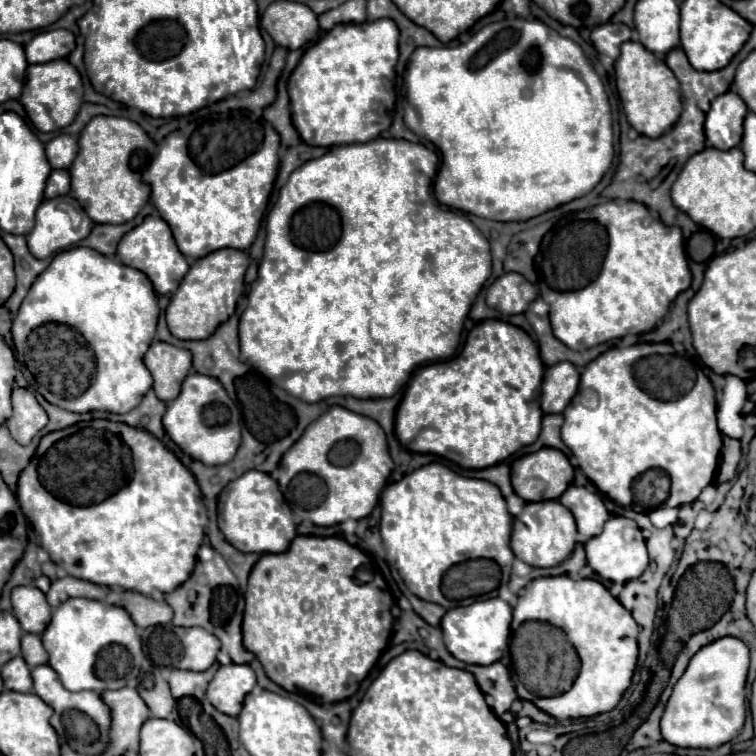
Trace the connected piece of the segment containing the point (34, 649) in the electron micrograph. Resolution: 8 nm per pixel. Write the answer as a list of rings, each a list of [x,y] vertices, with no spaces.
[[[24,634],[22,636],[22,658],[30,668],[46,664],[48,656],[46,650],[42,648],[42,640],[38,634]]]

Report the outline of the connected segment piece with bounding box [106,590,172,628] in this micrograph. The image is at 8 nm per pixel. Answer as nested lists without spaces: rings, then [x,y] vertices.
[[[110,590],[106,602],[126,608],[126,612],[130,612],[130,618],[138,628],[168,624],[172,620],[172,608],[166,602],[158,602],[138,592]]]

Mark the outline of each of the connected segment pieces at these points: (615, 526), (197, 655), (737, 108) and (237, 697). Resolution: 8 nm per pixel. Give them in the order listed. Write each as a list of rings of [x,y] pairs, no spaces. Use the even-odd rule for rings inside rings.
[[[612,516],[606,524],[600,536],[590,538],[586,544],[586,558],[588,564],[606,580],[612,582],[630,582],[634,578],[638,578],[646,568],[648,568],[648,552],[644,536],[640,532],[640,528],[636,526],[634,520],[622,518],[622,516]]]
[[[174,628],[174,632],[184,646],[184,656],[178,662],[180,670],[202,672],[214,664],[220,650],[220,640],[214,634],[204,628]]]
[[[728,90],[724,94],[720,94],[714,102],[710,112],[706,114],[706,142],[712,148],[718,150],[730,150],[734,146],[740,144],[742,140],[742,122],[746,116],[748,108],[744,104],[744,100]]]
[[[246,664],[220,666],[208,686],[208,700],[218,712],[238,716],[244,696],[256,686],[256,674]]]

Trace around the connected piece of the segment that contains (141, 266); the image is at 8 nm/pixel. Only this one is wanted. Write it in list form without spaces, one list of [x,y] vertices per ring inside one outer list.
[[[148,216],[148,218],[144,218],[144,222],[140,226],[130,230],[120,240],[116,256],[118,256],[118,260],[122,264],[132,266],[132,268],[144,272],[150,278],[156,294],[172,294],[178,288],[180,280],[186,276],[188,268],[190,268],[186,258],[178,252],[178,246],[174,244],[170,226],[162,218],[158,218],[158,216]]]

